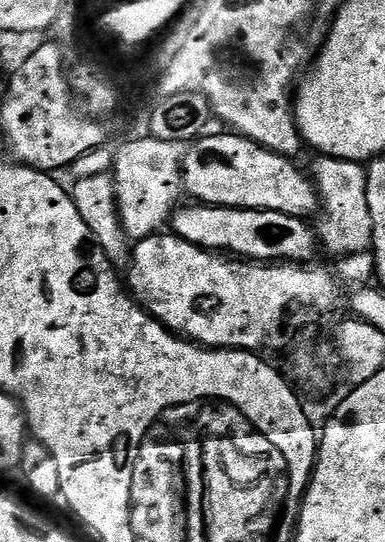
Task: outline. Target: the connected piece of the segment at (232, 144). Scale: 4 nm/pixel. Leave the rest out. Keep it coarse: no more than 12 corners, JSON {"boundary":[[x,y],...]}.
{"boundary":[[244,136],[187,145],[183,191],[301,218],[317,186]]}

